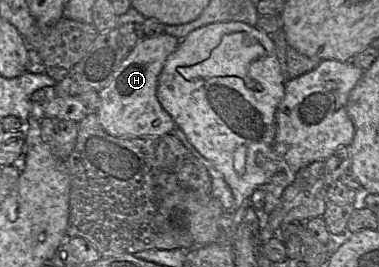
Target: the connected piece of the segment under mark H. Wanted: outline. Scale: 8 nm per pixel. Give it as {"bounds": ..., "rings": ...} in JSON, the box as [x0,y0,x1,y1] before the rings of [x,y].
{"bounds":[97,33,180,137],"rings":[[[167,33],[146,37],[125,56],[100,95],[97,115],[103,129],[114,137],[156,137],[171,133],[176,124],[157,96],[158,79],[167,58],[180,40]]]}

